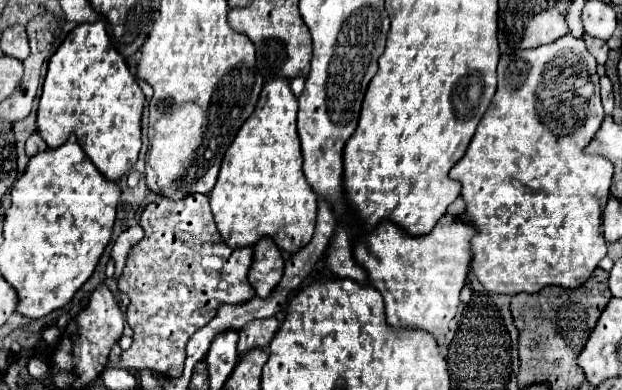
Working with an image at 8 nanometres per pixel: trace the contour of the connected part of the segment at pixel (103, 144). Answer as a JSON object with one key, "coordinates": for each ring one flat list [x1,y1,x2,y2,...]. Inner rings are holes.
{"coordinates":[[106,21,82,23,66,35,50,57,38,105,38,133,48,147,62,145,74,133,100,173,110,181,118,181,134,167,140,153,144,101,136,77,110,43]]}

